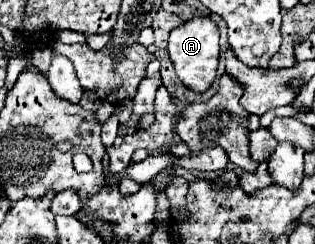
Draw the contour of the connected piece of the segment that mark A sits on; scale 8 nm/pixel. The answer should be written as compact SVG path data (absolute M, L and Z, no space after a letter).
M191 19L179 27L175 27L169 35L169 55L175 65L177 77L183 81L185 87L191 91L207 91L217 75L217 61L219 61L219 27L207 19Z

